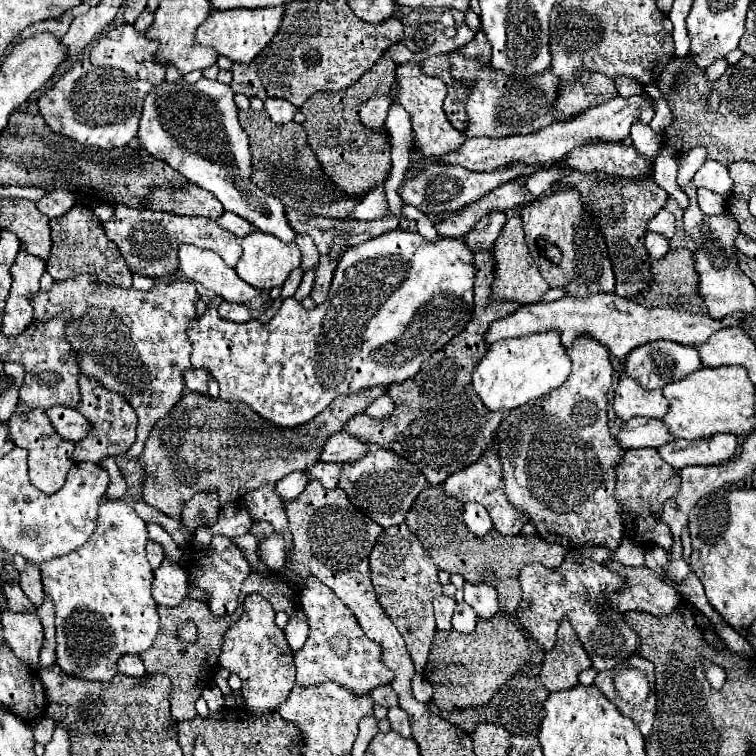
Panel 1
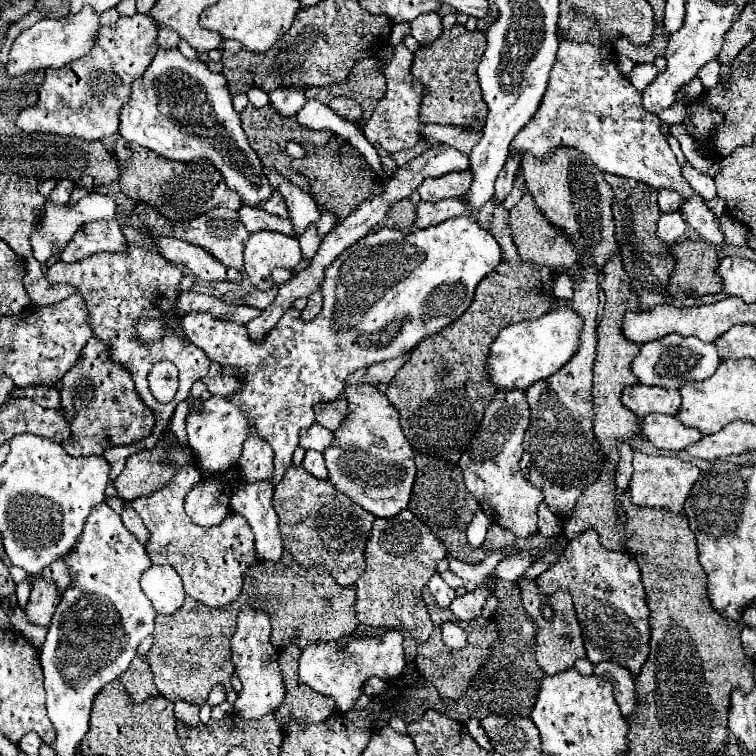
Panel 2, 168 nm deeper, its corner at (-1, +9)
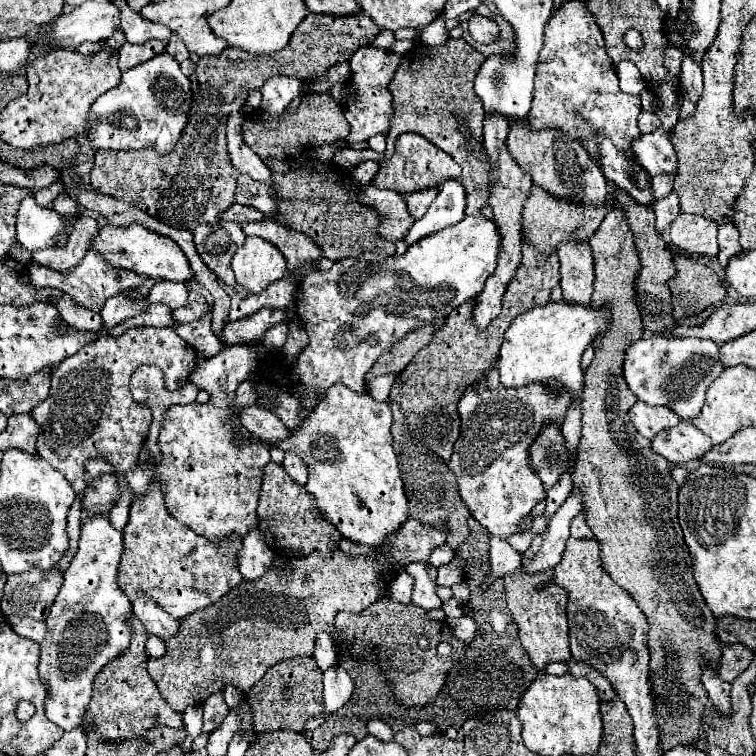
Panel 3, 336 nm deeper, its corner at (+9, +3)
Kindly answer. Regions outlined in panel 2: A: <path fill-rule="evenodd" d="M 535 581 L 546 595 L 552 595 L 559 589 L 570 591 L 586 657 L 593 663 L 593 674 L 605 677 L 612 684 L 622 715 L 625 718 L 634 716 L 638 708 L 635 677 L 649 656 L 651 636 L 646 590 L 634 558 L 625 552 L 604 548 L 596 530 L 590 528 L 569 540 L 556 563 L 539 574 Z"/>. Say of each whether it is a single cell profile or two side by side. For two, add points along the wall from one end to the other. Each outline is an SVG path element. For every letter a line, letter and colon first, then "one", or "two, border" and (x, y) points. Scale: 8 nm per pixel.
A: two, border (593, 664), (599, 661), (612, 661), (626, 668), (634, 677)

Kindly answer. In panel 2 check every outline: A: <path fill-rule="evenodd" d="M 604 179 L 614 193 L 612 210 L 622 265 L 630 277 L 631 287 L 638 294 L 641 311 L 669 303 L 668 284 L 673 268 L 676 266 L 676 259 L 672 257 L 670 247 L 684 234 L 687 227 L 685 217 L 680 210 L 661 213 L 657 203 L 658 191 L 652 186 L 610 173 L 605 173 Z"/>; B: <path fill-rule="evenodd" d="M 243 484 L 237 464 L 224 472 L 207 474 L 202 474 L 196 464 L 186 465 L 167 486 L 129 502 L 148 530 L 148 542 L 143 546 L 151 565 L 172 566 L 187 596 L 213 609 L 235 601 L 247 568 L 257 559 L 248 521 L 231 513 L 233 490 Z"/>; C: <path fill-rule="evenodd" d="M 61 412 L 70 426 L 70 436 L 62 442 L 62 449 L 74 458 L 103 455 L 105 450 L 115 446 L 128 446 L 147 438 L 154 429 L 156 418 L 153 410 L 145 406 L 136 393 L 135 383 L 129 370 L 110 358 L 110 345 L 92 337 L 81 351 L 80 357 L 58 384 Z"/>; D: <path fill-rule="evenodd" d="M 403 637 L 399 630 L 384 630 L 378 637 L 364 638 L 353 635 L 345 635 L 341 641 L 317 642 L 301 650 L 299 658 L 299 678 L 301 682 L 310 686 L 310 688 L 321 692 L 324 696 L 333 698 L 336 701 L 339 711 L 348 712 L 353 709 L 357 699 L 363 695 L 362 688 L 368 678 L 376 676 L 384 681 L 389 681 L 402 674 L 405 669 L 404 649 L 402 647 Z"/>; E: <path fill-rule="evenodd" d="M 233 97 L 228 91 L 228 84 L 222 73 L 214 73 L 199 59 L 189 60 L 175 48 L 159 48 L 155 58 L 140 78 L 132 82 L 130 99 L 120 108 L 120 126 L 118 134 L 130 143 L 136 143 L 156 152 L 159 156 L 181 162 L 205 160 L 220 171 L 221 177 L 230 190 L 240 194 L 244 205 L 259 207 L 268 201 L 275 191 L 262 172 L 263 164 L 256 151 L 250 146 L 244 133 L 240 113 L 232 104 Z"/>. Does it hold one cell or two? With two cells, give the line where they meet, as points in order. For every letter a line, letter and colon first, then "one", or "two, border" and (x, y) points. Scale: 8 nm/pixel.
A: two, border (661, 213), (656, 222), (656, 233), (663, 241), (670, 245)
B: two, border (202, 474), (185, 495), (185, 513), (195, 523), (205, 527), (219, 523), (231, 513)
C: one
D: one
E: one

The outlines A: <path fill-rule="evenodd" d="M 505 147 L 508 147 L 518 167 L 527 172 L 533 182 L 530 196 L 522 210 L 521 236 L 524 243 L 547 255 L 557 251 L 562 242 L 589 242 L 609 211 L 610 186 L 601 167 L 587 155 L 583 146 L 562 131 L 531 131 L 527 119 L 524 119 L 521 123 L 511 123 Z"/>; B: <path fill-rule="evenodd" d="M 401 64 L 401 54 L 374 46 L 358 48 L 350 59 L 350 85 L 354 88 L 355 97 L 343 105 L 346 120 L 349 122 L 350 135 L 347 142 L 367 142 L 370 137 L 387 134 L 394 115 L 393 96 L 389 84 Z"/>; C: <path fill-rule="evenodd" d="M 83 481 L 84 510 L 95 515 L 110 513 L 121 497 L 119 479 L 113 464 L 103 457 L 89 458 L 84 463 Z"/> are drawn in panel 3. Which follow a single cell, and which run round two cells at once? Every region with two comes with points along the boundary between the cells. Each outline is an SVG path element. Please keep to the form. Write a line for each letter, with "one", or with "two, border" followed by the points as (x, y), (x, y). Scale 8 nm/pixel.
A: two, border (533, 185), (537, 185), (557, 199), (572, 202), (576, 206), (607, 206)
B: one
C: two, border (114, 474), (104, 472), (91, 484), (84, 487)

